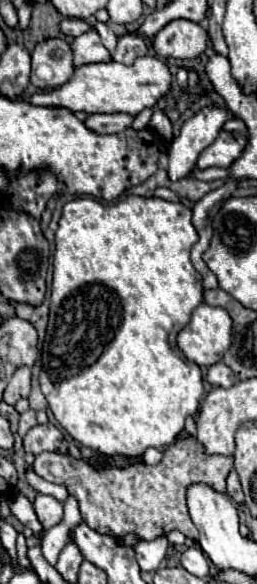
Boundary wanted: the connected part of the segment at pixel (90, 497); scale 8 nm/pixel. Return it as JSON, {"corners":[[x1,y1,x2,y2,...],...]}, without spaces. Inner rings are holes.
{"corners":[[178,437,174,445,164,449,164,459,150,467,146,463,134,463,124,469,100,469,96,471,82,459,72,459,58,453,40,453,34,461,34,471,58,485,66,485,68,493,80,503,82,519,98,533,120,537,124,533,138,533,140,539,156,539,168,535,172,529,180,529,186,537,198,541,198,531,192,525,186,507,186,487,190,483,206,483,226,493,226,475,232,469,232,457,208,455,196,437]]}

